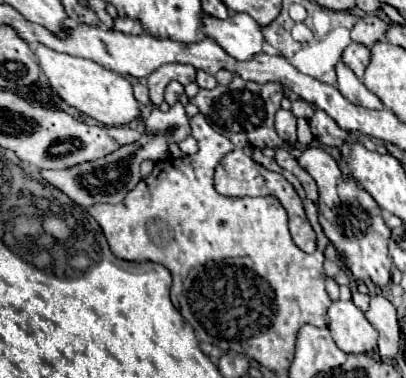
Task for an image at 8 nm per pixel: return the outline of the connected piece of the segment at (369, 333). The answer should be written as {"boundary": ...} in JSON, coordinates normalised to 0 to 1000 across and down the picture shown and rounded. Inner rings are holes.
{"boundary":[[[823,796],[808,817],[813,886],[847,934],[916,934],[931,881],[867,796]]]}

